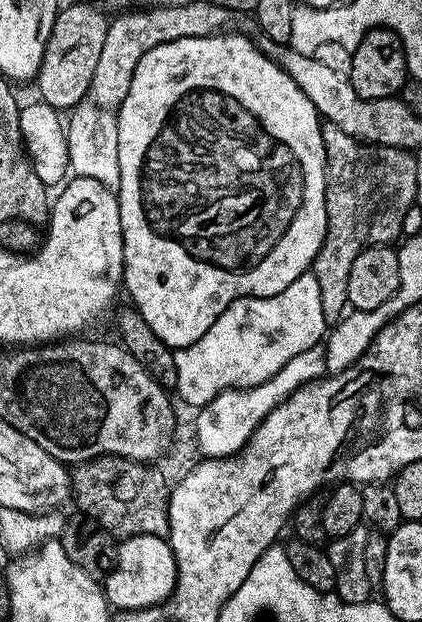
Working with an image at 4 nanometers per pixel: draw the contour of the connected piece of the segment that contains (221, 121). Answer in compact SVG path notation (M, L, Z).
M223 32L203 38L181 38L172 40L168 44L158 44L156 48L152 48L152 52L146 52L144 56L140 56L140 60L136 64L136 72L132 76L132 85L128 87L128 96L124 96L121 106L116 110L118 116L118 163L120 164L120 180L116 187L116 193L120 208L120 228L122 229L121 281L124 283L125 293L127 290L131 300L134 301L133 309L138 311L143 320L152 328L152 332L159 337L159 340L175 351L184 349L200 340L216 322L217 317L228 308L230 302L238 298L270 298L284 292L292 284L292 280L296 280L313 267L314 258L320 252L322 241L326 235L326 153L322 139L323 123L320 121L319 112L312 104L312 100L308 100L308 96L304 96L304 92L300 92L300 84L296 84L296 80L292 80L292 76L288 76L288 72L284 72L284 68L277 66L267 54L262 53L252 39L234 33Z

